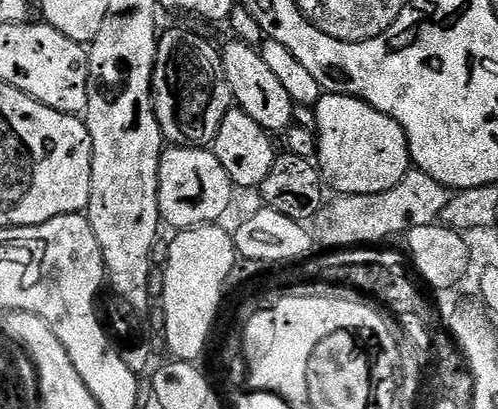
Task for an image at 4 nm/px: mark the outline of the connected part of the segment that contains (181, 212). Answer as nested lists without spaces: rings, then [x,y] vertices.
[[[171,146],[159,159],[159,215],[175,230],[202,228],[219,222],[229,206],[232,193],[229,174],[214,151]]]

